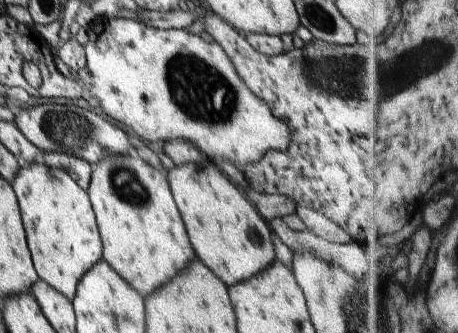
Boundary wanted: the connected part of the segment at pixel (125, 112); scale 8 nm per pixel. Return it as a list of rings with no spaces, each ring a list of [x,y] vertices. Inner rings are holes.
[[[100,16],[93,21],[93,24],[89,28],[86,28],[86,32],[89,35],[89,40],[84,45],[86,66],[77,72],[79,78],[72,79],[75,82],[79,82],[81,88],[84,90],[84,96],[95,96],[107,116],[111,116],[113,120],[117,120],[117,122],[121,122],[121,124],[132,128],[135,134],[142,140],[159,142],[163,140],[183,139],[196,146],[208,162],[225,160],[236,166],[240,171],[245,168],[245,164],[253,164],[253,162],[261,160],[261,157],[265,156],[265,153],[269,149],[285,152],[285,149],[289,148],[289,144],[291,144],[291,130],[289,130],[289,126],[285,126],[283,120],[273,118],[273,114],[269,110],[269,104],[265,104],[249,88],[245,88],[245,84],[237,76],[237,70],[233,66],[233,62],[229,60],[229,56],[225,54],[225,50],[221,48],[221,45],[217,44],[215,40],[212,40],[205,33],[203,35],[194,34],[186,29],[153,28],[152,26],[143,24],[137,18],[131,18],[129,16],[121,18],[105,18],[104,16]]]

